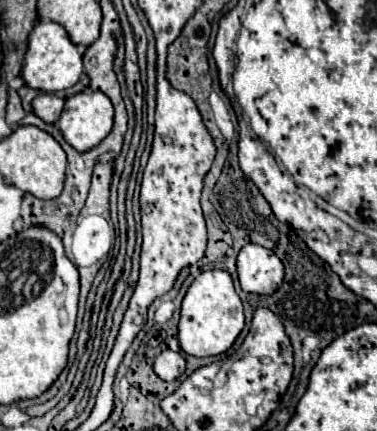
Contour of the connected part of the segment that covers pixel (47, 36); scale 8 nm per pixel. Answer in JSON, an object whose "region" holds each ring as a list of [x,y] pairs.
{"region":[[[41,20],[29,38],[29,50],[25,54],[25,64],[23,64],[23,72],[21,72],[25,84],[35,90],[41,90],[41,92],[59,92],[59,90],[75,86],[79,82],[83,70],[85,70],[83,54],[79,52],[77,44],[71,42],[67,30],[57,22]]]}

